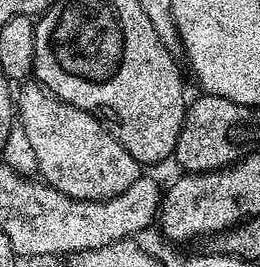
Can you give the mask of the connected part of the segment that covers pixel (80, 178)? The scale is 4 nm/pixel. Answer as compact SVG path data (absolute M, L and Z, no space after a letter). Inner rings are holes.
M26 82L21 85L22 93L16 96L16 120L28 134L28 146L36 158L36 172L45 183L51 184L65 196L77 200L107 200L116 194L126 192L132 182L140 175L140 165L122 143L114 137L113 132L103 121L91 112L80 110L63 100L57 100L47 88L37 82Z

